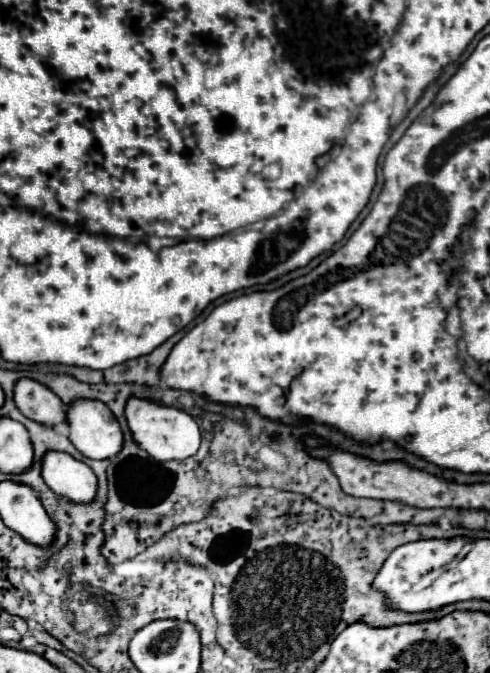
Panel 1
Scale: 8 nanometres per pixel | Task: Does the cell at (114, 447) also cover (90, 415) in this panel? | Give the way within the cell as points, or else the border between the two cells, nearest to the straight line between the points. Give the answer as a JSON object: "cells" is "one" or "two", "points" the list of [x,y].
{"cells":"one","points":[[104,431]]}

